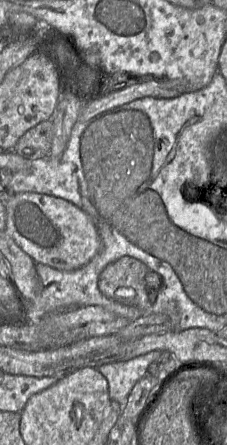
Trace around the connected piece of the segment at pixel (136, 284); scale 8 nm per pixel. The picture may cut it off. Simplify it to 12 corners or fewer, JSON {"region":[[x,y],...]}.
{"region":[[123,256],[100,273],[103,295],[152,314],[149,268]]}

